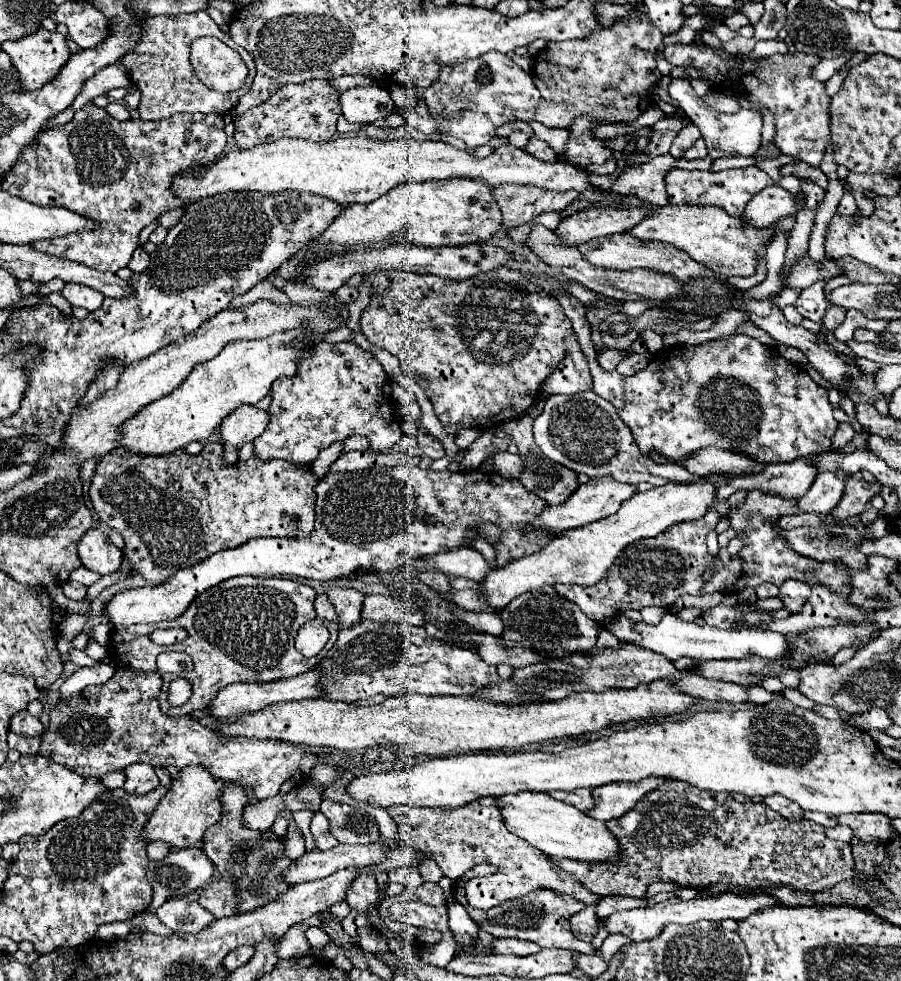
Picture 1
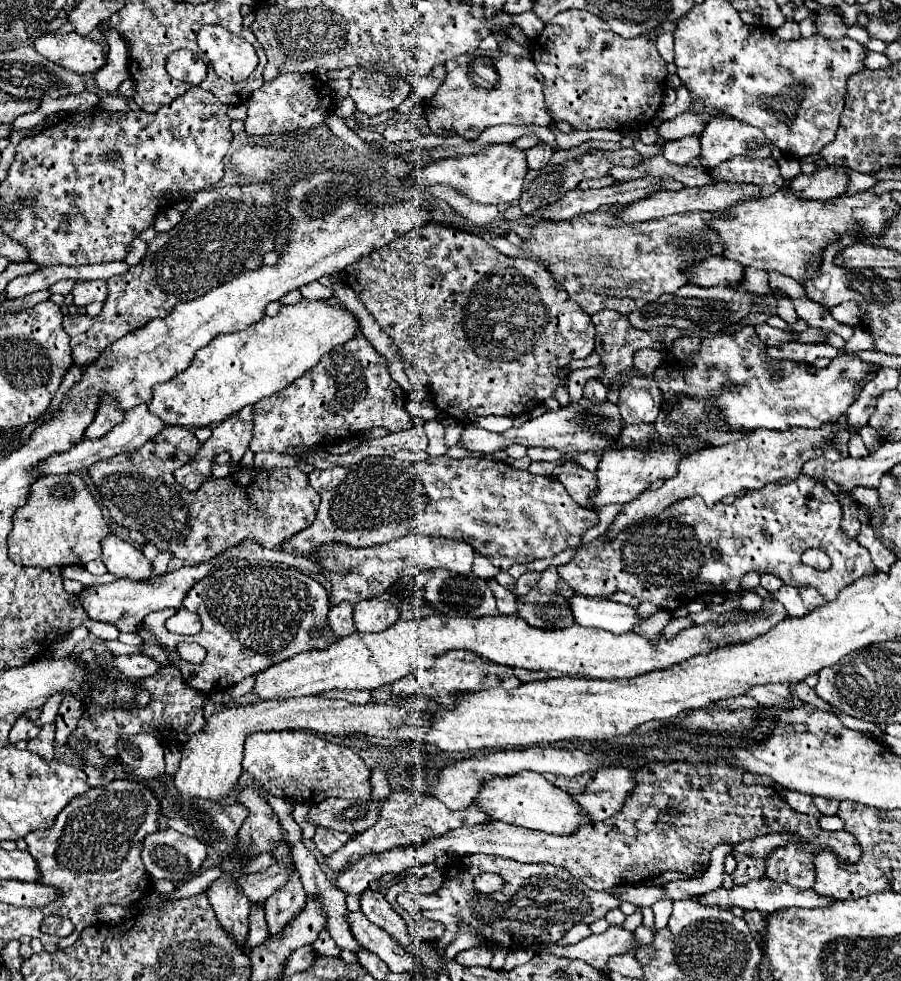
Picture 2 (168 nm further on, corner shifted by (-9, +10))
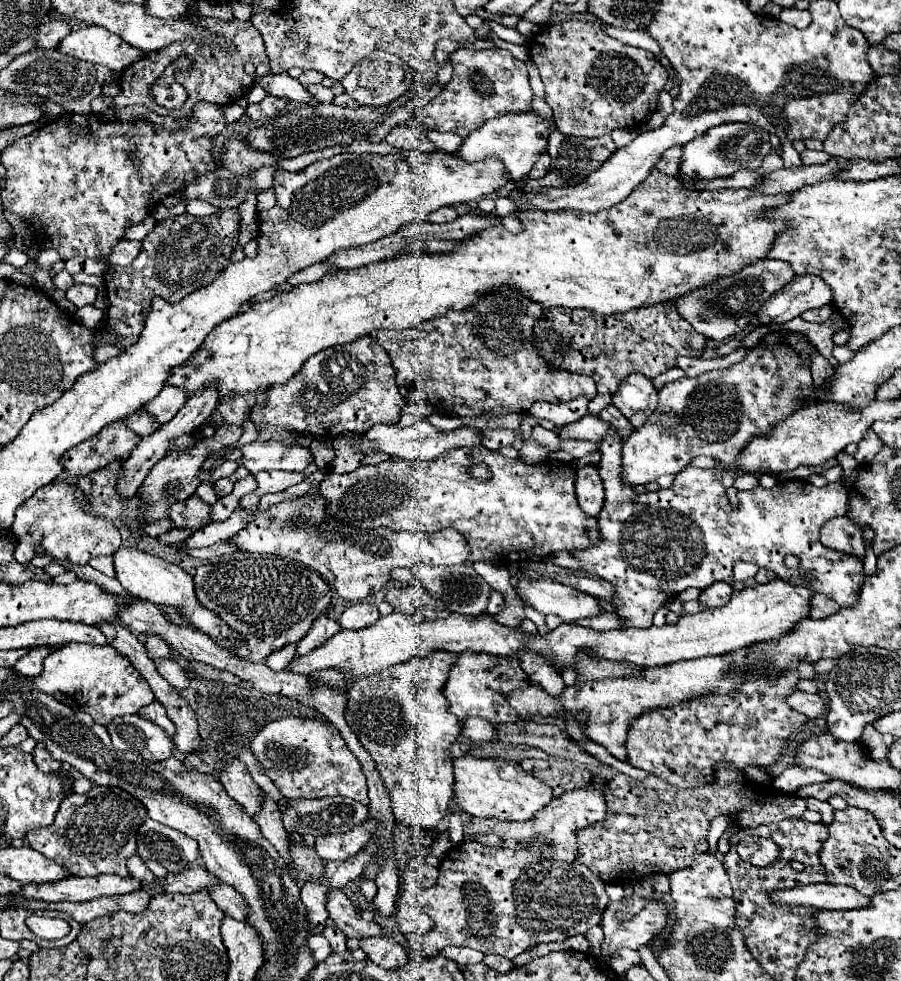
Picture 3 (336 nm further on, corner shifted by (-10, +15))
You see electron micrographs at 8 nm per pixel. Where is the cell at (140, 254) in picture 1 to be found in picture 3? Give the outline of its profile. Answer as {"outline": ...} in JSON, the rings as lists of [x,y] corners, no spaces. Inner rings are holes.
{"outline":[[[120,241],[112,249],[108,261],[112,265],[122,265],[124,267],[124,265],[130,265],[136,259],[138,253],[140,253],[140,241]]]}

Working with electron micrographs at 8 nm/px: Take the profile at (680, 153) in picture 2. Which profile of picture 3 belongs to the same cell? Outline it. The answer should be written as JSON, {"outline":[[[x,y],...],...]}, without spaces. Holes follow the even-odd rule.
{"outline":[[[682,147],[668,149],[662,155],[662,161],[658,161],[658,169],[666,175],[678,175],[680,173],[680,159],[682,159]]]}

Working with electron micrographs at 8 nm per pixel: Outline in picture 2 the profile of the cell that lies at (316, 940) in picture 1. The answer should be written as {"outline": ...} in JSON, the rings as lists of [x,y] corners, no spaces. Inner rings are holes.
{"outline":[[[321,930],[321,934],[319,934],[319,938],[315,940],[313,948],[315,948],[315,952],[321,954],[321,956],[333,956],[333,958],[337,958],[337,956],[341,954],[339,946],[333,942],[333,938],[329,936],[327,930]]]}

